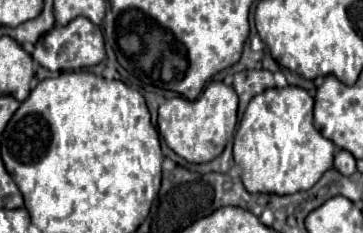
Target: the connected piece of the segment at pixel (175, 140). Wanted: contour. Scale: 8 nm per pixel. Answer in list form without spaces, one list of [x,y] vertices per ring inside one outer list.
[[[212,81],[198,99],[188,101],[184,97],[172,97],[158,109],[158,131],[166,145],[190,163],[208,163],[216,159],[236,129],[238,95],[222,81]]]

